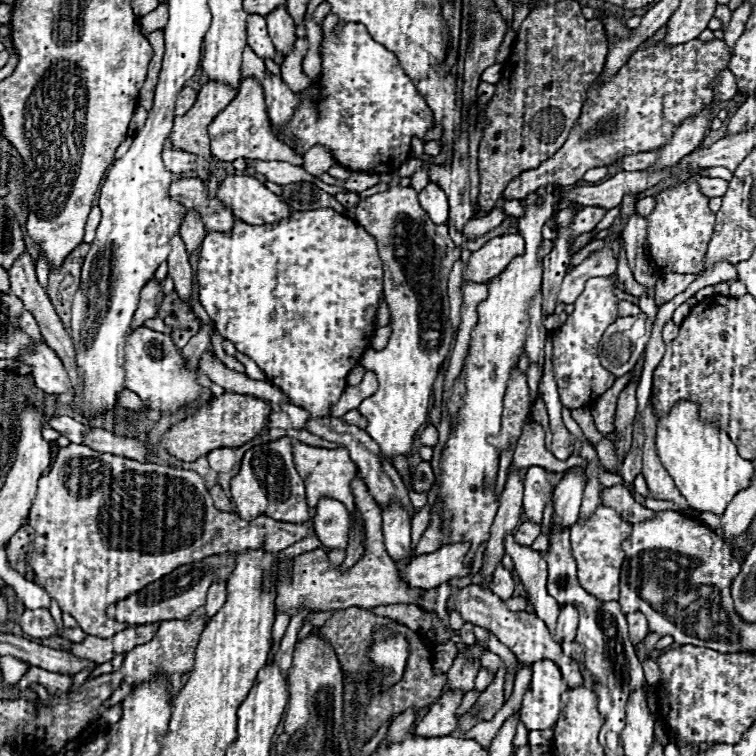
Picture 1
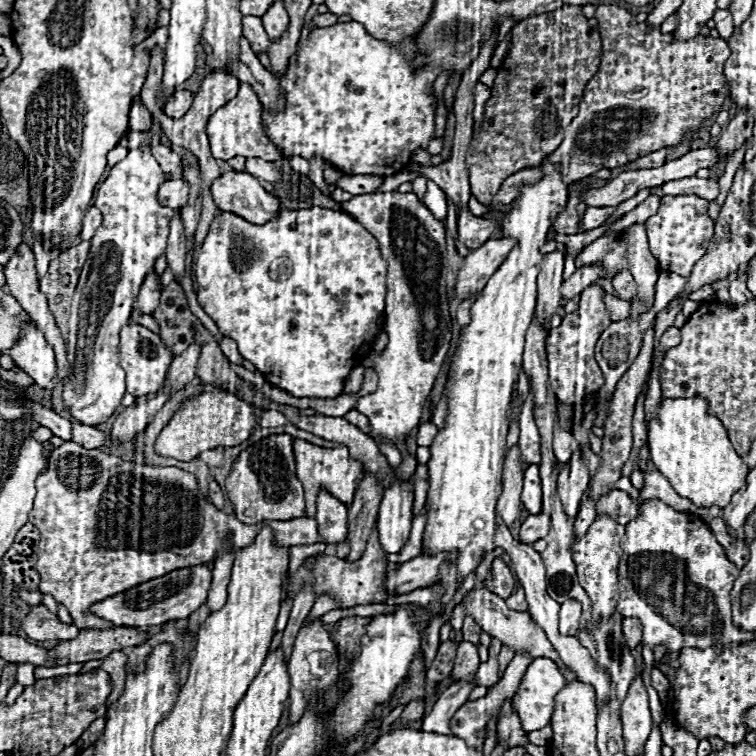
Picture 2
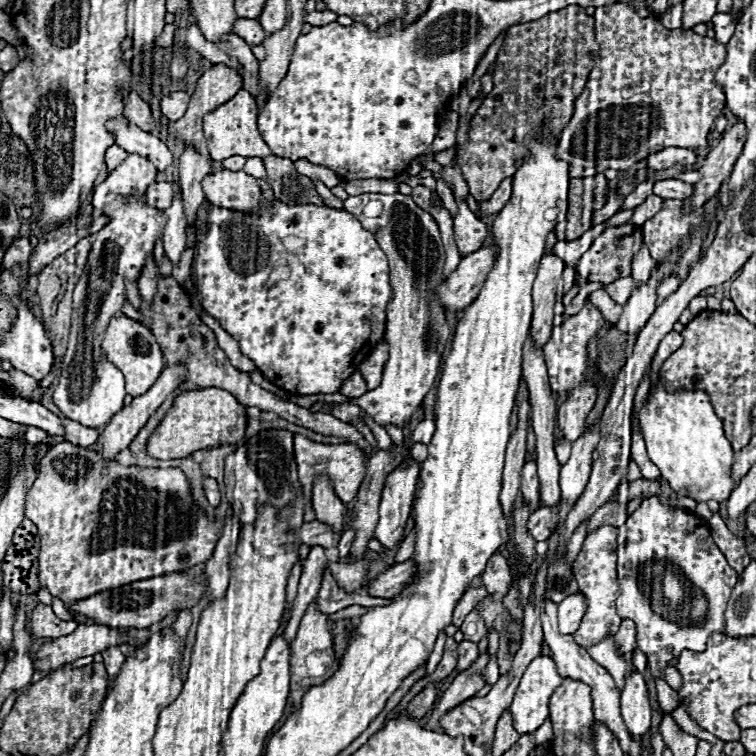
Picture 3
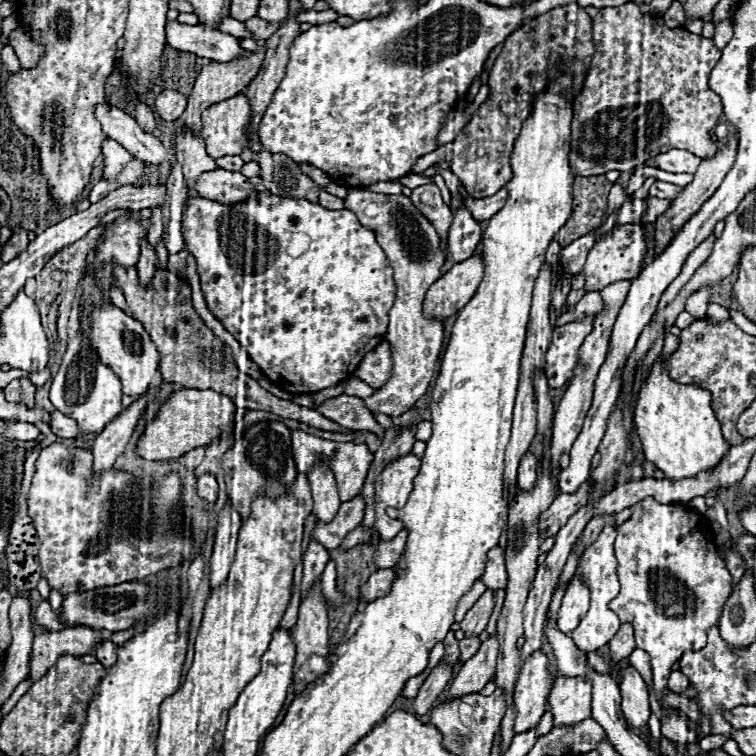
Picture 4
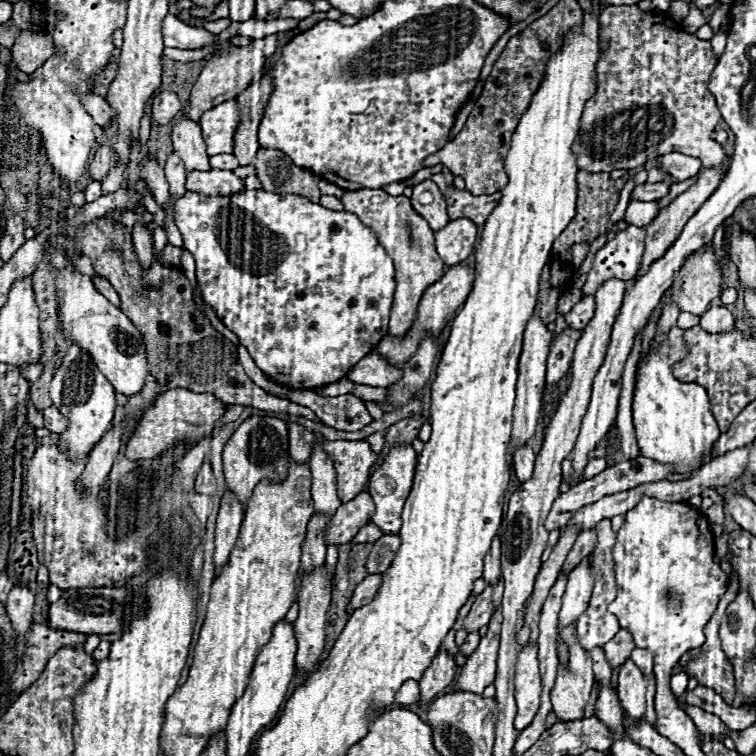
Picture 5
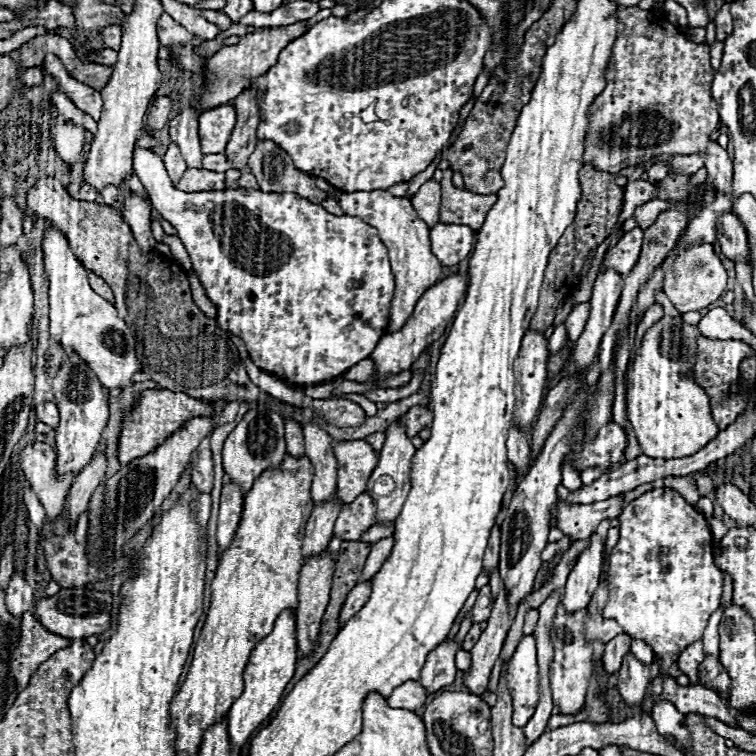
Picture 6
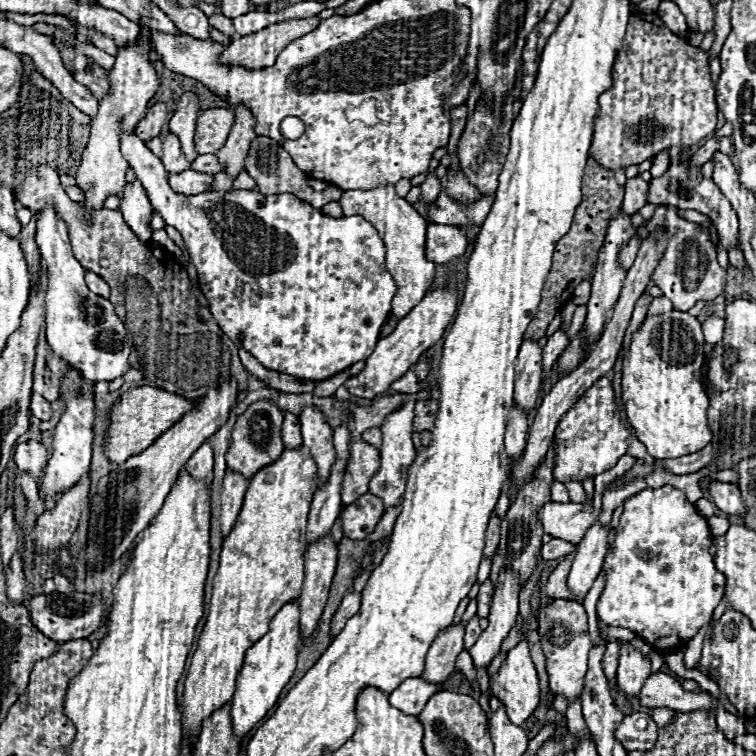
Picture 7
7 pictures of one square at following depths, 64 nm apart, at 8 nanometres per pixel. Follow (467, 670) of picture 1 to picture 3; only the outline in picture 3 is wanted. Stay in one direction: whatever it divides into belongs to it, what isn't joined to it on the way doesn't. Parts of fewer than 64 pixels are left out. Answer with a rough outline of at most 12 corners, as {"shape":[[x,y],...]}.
{"shape":[[470,640],[458,644],[458,672],[478,656],[478,644]]}

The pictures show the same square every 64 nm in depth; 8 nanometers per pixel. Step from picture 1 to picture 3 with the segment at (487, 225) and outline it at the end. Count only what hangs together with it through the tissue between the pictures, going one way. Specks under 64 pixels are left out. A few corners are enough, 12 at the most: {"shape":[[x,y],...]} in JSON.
{"shape":[[455,198],[454,242],[460,256],[476,252],[488,226]]}

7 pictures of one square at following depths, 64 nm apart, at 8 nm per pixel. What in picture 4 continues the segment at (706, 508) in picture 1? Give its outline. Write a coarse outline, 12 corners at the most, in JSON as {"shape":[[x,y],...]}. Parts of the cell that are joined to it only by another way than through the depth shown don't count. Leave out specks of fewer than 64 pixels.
{"shape":[[658,358],[636,394],[646,460],[670,480],[728,452],[710,392]]}

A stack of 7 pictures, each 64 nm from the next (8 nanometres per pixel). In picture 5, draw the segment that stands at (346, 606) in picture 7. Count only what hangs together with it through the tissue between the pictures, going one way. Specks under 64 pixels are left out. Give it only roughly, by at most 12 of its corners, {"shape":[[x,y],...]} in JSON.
{"shape":[[380,574],[366,576],[352,594],[348,614],[372,600]]}

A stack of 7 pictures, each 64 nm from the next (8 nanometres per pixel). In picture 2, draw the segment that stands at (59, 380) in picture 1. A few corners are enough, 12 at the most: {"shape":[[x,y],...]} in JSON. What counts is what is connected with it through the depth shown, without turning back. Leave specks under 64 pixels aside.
{"shape":[[34,322],[2,354],[42,388],[56,380],[54,350]]}

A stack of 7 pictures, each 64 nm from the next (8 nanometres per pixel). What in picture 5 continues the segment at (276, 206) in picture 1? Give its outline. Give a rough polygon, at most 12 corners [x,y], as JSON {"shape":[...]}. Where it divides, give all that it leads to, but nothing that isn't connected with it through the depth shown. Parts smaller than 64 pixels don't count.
{"shape":[[192,170],[184,188],[230,196],[244,182],[230,170]]}

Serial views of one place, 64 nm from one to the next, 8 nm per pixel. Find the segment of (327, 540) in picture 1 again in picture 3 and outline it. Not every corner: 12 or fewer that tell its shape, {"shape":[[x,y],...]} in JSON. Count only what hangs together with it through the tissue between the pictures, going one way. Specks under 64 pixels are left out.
{"shape":[[324,474],[314,478],[316,520],[342,530],[344,504]]}

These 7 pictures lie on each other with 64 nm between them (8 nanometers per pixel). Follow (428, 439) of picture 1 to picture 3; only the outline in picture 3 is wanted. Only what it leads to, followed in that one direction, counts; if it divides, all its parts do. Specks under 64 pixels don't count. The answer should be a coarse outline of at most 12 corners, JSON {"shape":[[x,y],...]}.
{"shape":[[422,420],[412,440],[428,444],[434,434],[434,420]]}

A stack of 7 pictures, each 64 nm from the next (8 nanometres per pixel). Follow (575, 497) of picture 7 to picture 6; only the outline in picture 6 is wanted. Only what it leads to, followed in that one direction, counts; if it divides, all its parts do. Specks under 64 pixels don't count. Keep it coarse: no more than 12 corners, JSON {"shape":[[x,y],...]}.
{"shape":[[572,468],[562,470],[562,484],[570,492],[580,490],[580,476]]}

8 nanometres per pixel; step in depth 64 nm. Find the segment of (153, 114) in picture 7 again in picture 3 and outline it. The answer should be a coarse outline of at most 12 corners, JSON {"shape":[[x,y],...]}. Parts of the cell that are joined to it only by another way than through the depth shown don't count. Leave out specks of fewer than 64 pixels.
{"shape":[[170,92],[160,100],[168,120],[184,116],[190,102],[186,92]]}

